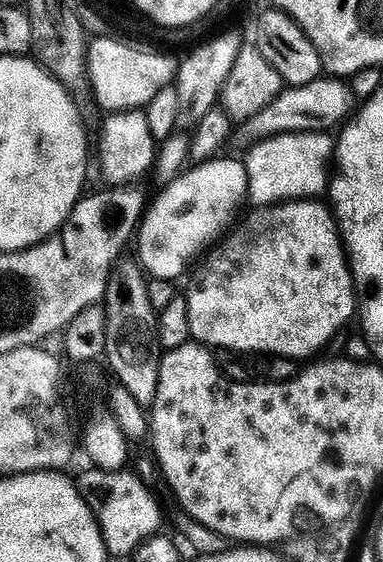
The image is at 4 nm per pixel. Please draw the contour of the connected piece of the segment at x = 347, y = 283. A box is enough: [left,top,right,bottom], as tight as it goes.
[187,201,359,360]

